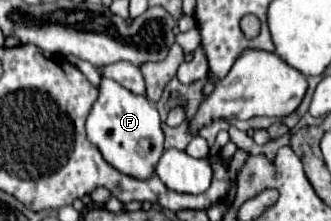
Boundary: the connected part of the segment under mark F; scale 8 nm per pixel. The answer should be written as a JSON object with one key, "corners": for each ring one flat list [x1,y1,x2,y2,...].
{"corners":[[107,77,101,79,99,99,87,117,87,137,109,165,135,179,149,179,164,153,165,138,155,103,151,103,147,97,133,95,117,81]]}

